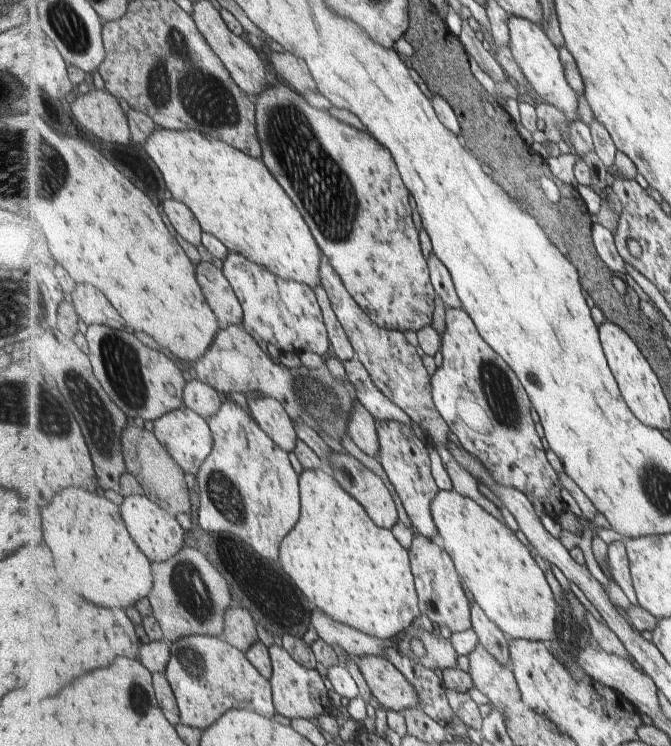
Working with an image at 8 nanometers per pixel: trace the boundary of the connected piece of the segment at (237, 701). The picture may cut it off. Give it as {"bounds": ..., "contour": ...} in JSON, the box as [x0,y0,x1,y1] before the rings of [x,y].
{"bounds":[164,635,277,728],"contour":[[[209,635],[183,637],[169,645],[172,655],[164,674],[178,700],[181,723],[209,728],[233,709],[249,709],[273,719],[277,709],[271,681],[251,664],[242,650],[225,638]]]}

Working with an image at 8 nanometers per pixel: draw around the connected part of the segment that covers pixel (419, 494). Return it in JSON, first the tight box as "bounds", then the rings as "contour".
{"bounds":[375,418,440,538],"contour":[[[377,418],[375,420],[378,426],[378,441],[380,444],[378,462],[399,495],[413,528],[422,535],[431,538],[431,536],[438,534],[438,526],[432,513],[434,498],[438,496],[440,491],[432,470],[432,459],[435,452],[429,443],[421,442],[419,438],[413,435],[411,430],[410,437],[405,436],[400,421],[382,421]]]}

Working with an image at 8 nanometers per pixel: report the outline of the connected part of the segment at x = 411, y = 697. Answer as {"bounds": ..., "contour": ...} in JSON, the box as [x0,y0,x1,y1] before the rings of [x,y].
{"bounds":[357,655,419,712],"contour":[[[365,655],[357,660],[375,698],[384,709],[403,712],[419,706],[412,682],[389,659],[383,655]]]}

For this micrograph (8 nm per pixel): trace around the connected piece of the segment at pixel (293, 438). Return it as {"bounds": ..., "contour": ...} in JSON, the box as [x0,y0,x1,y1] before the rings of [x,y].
{"bounds":[246,395,298,452],"contour":[[[256,395],[246,396],[248,408],[253,418],[262,426],[283,450],[294,452],[298,441],[295,420],[281,404],[273,397],[256,398]]]}

